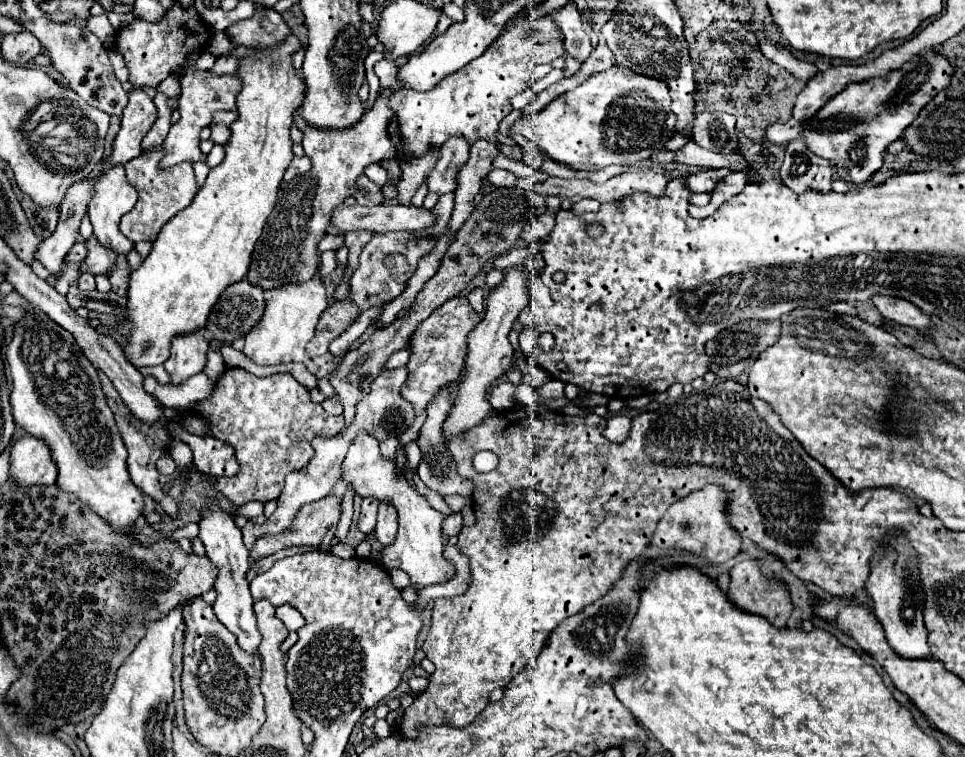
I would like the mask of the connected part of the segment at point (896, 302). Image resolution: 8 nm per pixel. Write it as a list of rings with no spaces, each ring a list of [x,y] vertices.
[[[877,295],[873,299],[873,303],[885,319],[895,321],[899,325],[909,325],[909,327],[915,327],[919,331],[923,331],[931,325],[931,317],[921,313],[913,303],[909,303],[905,299],[893,299],[893,297]]]

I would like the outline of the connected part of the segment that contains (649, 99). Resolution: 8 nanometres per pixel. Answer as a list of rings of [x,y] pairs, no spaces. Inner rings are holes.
[[[613,65],[607,71],[591,75],[577,89],[559,95],[541,113],[529,119],[519,119],[511,131],[533,141],[541,151],[559,163],[567,163],[573,169],[597,171],[611,163],[637,163],[645,159],[645,149],[661,149],[661,141],[669,141],[675,133],[675,113],[671,111],[669,87],[661,79],[653,79],[635,73],[623,65]]]

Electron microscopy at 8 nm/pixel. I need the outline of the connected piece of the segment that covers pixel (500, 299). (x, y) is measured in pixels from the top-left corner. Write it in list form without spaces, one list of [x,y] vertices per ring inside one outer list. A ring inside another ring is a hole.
[[[533,253],[527,261],[507,267],[507,271],[503,273],[503,281],[497,283],[489,291],[485,317],[467,337],[469,351],[467,351],[467,359],[465,359],[465,373],[463,373],[463,379],[459,383],[459,393],[457,393],[455,403],[453,403],[453,411],[449,413],[449,419],[445,421],[445,437],[459,435],[459,433],[475,427],[475,423],[481,423],[491,413],[491,407],[487,405],[485,389],[501,373],[505,373],[505,369],[509,369],[513,365],[513,347],[509,343],[509,331],[511,331],[515,319],[519,317],[521,309],[527,307],[527,303],[529,303],[527,279],[533,271],[537,271],[537,267],[531,263],[531,259],[537,255],[539,253]]]

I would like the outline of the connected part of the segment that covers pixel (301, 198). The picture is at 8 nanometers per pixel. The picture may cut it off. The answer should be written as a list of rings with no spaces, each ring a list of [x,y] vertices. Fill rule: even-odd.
[[[383,89],[379,93],[379,97],[375,99],[373,107],[363,113],[363,117],[351,125],[351,127],[345,127],[345,129],[319,129],[319,127],[313,127],[309,125],[299,109],[293,113],[295,115],[295,125],[299,129],[303,129],[303,149],[305,149],[305,155],[311,157],[313,161],[313,167],[309,173],[301,175],[301,177],[295,177],[287,183],[281,185],[279,193],[277,193],[277,203],[275,203],[275,209],[273,213],[269,215],[265,227],[263,227],[263,233],[261,237],[257,239],[257,245],[255,245],[255,251],[253,251],[253,259],[251,259],[251,265],[249,265],[249,273],[247,273],[247,281],[261,287],[261,289],[277,289],[277,287],[283,287],[283,285],[289,285],[289,283],[305,283],[307,279],[311,279],[317,271],[319,271],[319,265],[321,265],[321,255],[319,255],[319,241],[327,235],[327,227],[329,227],[329,221],[331,221],[331,215],[333,211],[337,209],[337,205],[341,205],[345,201],[345,197],[353,195],[355,193],[355,181],[359,179],[359,175],[363,175],[365,167],[371,165],[371,163],[379,163],[383,159],[395,159],[395,147],[389,139],[389,133],[387,133],[387,125],[389,125],[389,119],[395,117],[393,109],[389,107],[389,97],[391,97],[393,89]]]

